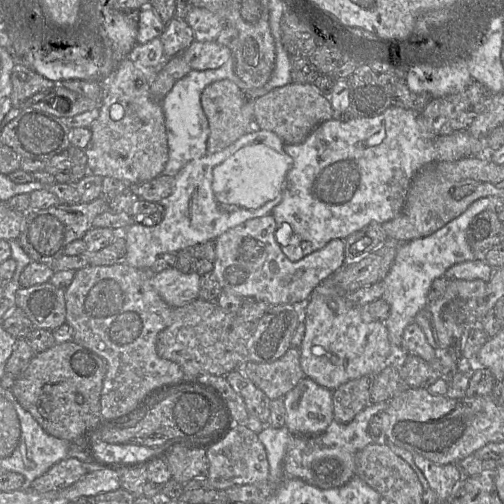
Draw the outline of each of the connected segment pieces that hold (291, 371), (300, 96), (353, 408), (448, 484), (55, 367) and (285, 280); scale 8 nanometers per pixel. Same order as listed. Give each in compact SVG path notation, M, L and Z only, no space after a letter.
M292 346L274 362L246 361L241 367L241 372L270 400L283 398L305 377L300 366L299 348Z
M294 83L275 88L254 101L255 129L274 132L286 144L303 142L322 122L332 119L334 109L313 83Z
M373 376L350 380L332 391L334 420L346 424L370 404Z
M419 454L412 455L414 463L424 474L438 499L444 501L450 498L464 477L457 464L439 465Z
M66 341L35 353L22 373L16 376L11 390L18 403L48 434L70 442L85 436L101 419L100 396L106 373L107 364L102 357L74 341Z
M272 214L256 217L228 229L215 239L215 261L213 273L222 290L241 297L255 297L270 305L299 304L304 305L314 288L325 278L341 269L346 263L345 241L332 239L323 248L304 256L298 261L290 261L283 253L276 240L276 222Z

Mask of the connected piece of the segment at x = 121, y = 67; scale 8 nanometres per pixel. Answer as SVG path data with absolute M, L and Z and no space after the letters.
M128 58L122 59L113 72L102 81L99 116L90 126L91 140L85 148L88 173L110 177L128 185L137 185L162 174L168 161L168 143L161 101L152 98L150 86L159 68L139 69Z

